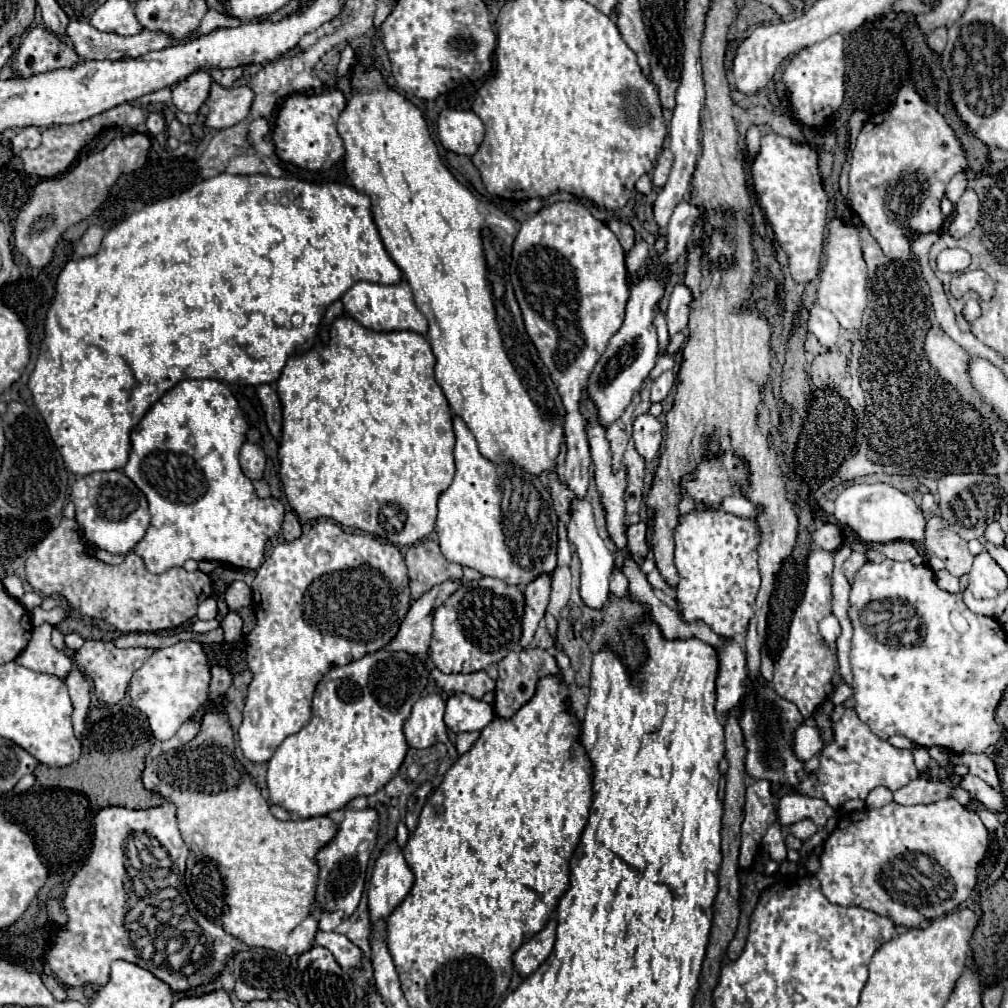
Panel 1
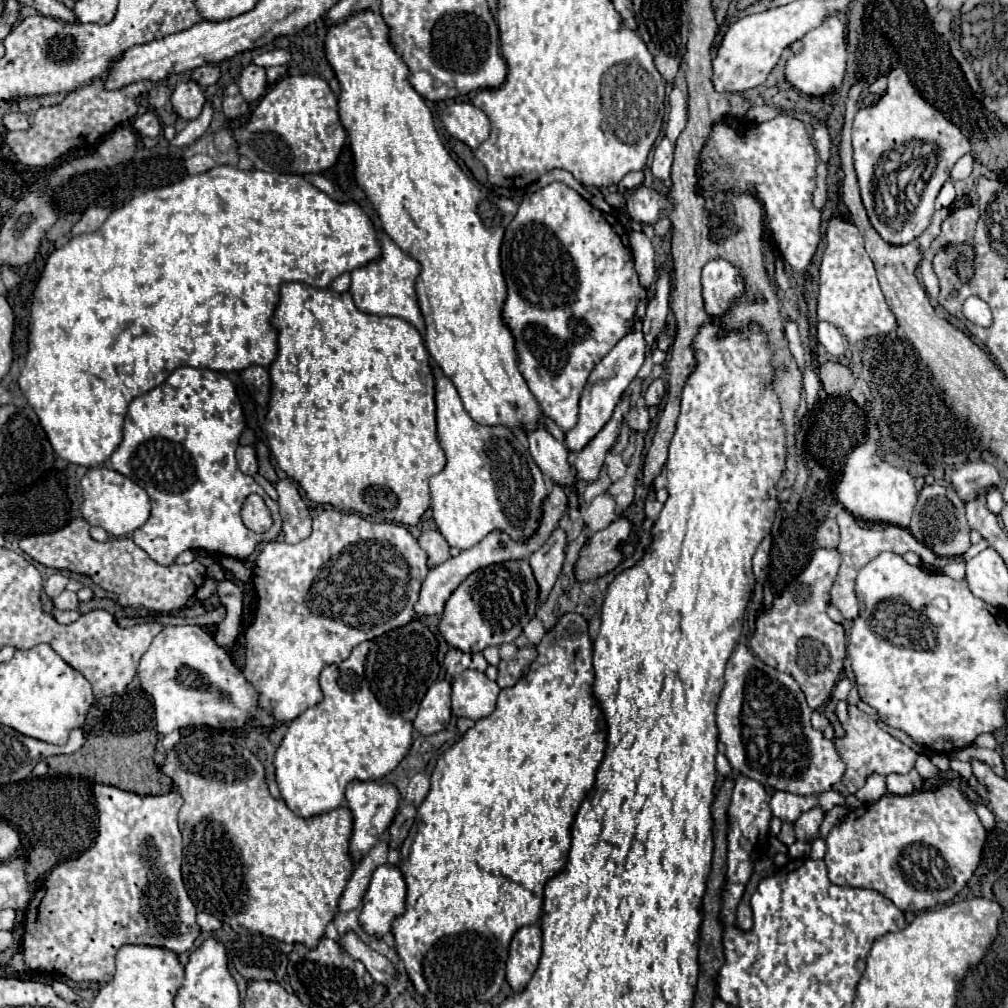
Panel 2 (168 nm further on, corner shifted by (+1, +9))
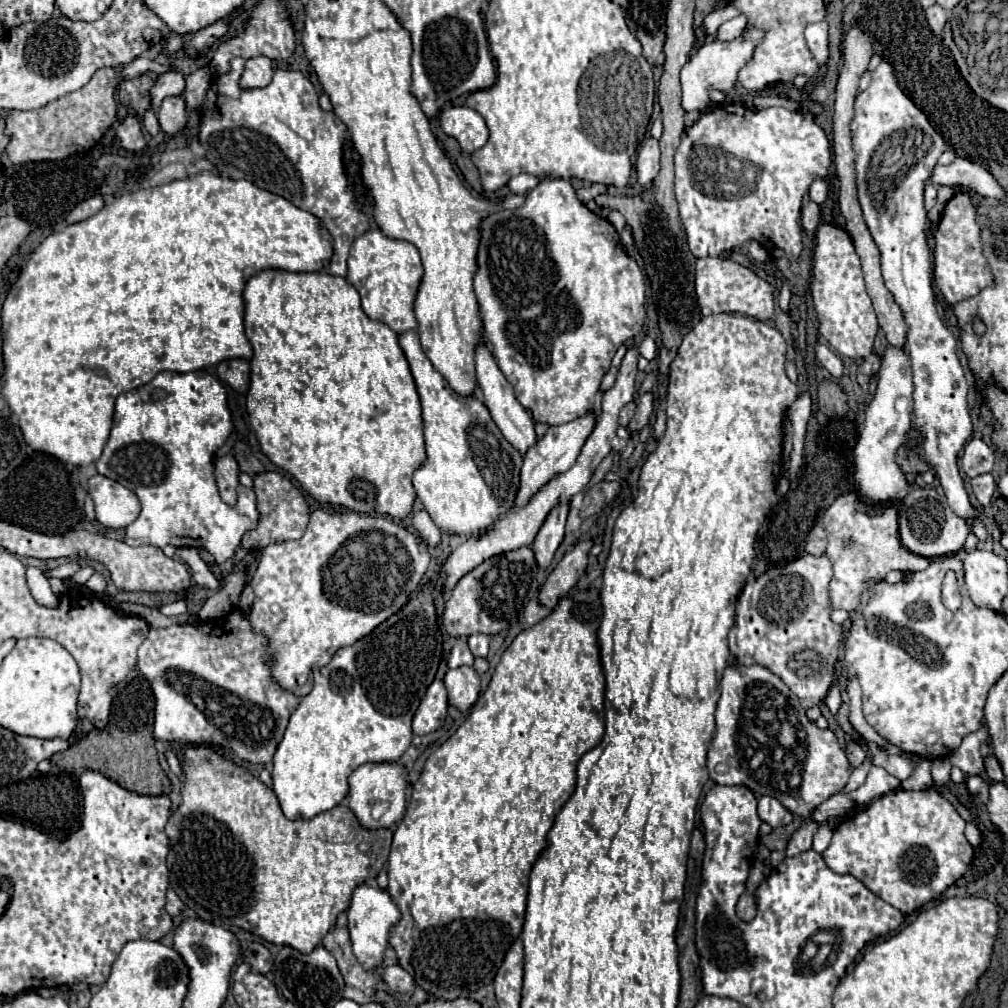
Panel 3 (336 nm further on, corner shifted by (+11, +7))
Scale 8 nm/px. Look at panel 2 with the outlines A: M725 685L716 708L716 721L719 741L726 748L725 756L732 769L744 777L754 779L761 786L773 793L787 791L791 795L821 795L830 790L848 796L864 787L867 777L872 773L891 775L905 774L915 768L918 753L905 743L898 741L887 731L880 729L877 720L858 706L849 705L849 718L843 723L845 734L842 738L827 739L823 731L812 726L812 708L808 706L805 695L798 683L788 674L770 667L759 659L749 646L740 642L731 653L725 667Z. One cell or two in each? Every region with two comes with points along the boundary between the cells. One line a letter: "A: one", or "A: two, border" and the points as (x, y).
A: two, border (835, 739), (834, 746), (845, 765), (845, 770), (842, 778), (833, 789)

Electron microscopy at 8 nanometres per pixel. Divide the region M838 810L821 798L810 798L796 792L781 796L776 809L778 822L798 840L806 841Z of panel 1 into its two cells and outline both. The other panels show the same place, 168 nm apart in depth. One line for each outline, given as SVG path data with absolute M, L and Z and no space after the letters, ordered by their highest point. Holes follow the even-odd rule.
M796 792L781 796L776 809L778 822L787 828L800 820L812 820L818 829L824 829L827 820L838 810L832 808L821 798L810 798Z
M806 819L791 824L786 830L791 833L792 836L798 838L798 840L806 841L817 832L818 827L812 820Z

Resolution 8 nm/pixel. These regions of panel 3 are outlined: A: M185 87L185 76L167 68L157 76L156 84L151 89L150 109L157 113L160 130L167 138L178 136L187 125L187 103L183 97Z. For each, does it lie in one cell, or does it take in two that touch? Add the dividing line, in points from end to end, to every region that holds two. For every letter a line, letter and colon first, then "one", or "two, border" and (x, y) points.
A: two, border (182, 95), (173, 94), (166, 96), (158, 106), (157, 112)

